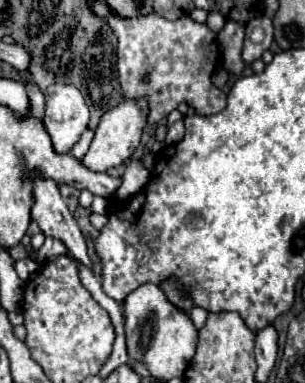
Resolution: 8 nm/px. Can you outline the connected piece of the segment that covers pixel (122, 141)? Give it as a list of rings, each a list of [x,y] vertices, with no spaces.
[[[125,99],[115,109],[107,111],[99,121],[93,143],[81,163],[89,171],[107,171],[107,169],[127,161],[135,153],[137,143],[141,139],[141,131],[145,127],[145,115],[147,115],[147,103],[143,99]]]

